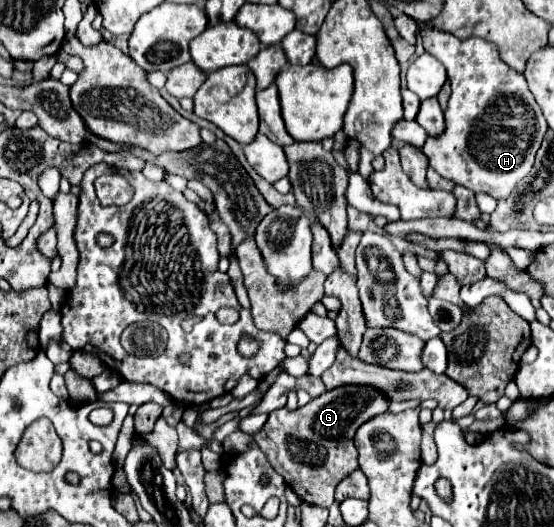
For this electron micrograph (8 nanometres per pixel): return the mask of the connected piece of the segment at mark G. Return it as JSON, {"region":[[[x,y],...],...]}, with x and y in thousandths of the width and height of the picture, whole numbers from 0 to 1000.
{"region":[[[608,734],[605,742],[569,753],[532,780],[500,776],[486,784],[478,810],[457,829],[439,818],[421,818],[403,837],[403,852],[406,860],[439,860],[446,856],[446,841],[460,833],[468,848],[475,848],[486,879],[518,909],[518,920],[543,951],[594,966],[605,951],[605,924],[648,886],[644,848],[637,841],[641,818],[670,791],[695,784],[699,772],[702,761],[691,757],[684,742],[673,742],[673,734]]]}

